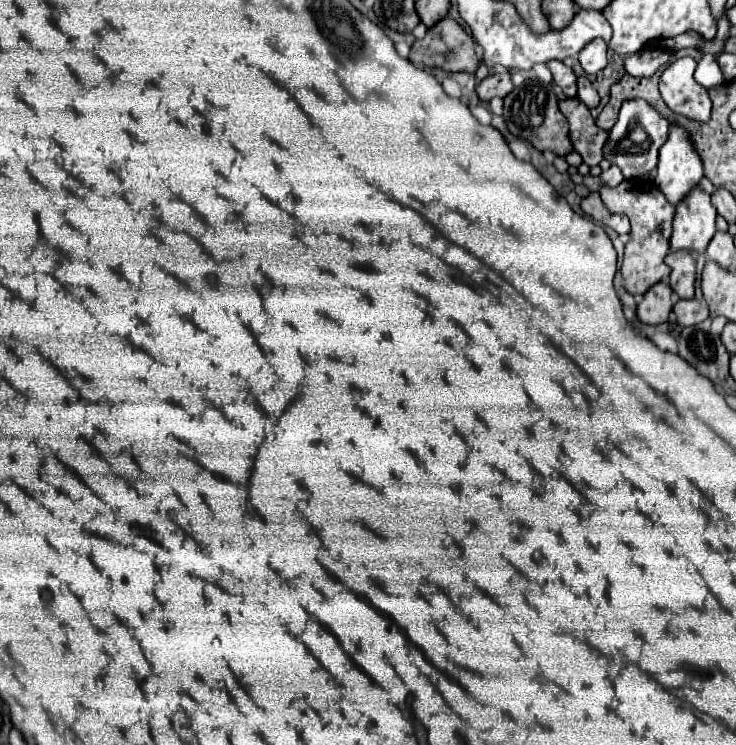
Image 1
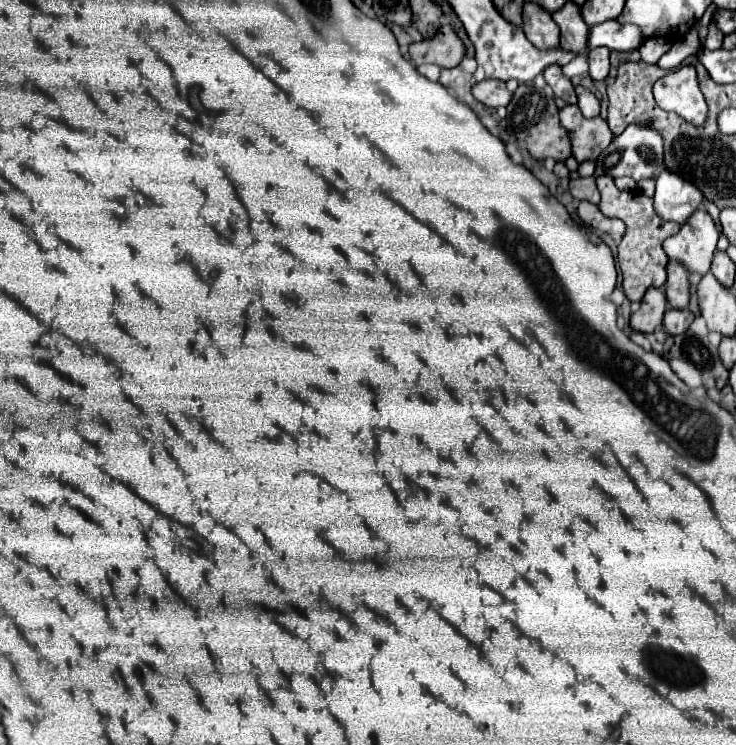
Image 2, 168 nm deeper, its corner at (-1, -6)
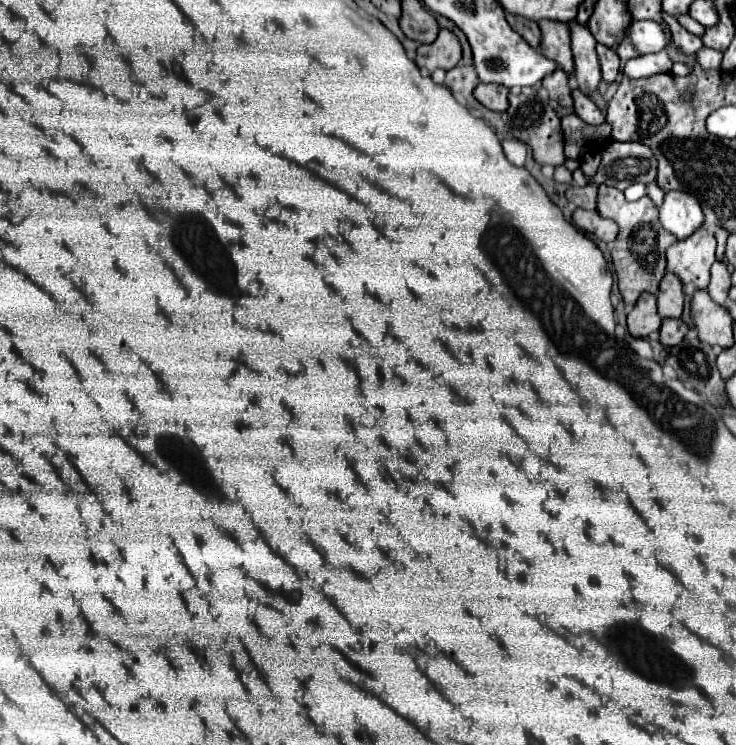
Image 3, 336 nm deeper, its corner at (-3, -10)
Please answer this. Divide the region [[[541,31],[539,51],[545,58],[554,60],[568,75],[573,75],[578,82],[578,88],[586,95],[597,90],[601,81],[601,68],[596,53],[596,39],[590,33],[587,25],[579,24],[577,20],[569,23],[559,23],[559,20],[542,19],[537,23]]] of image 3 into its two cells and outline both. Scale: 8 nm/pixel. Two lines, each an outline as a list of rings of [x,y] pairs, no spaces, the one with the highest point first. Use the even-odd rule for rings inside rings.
[[[542,19],[537,23],[541,31],[539,51],[545,58],[554,60],[568,75],[573,75],[570,28],[559,20]]]
[[[574,19],[568,23],[568,27],[574,62],[573,76],[578,82],[579,90],[590,95],[597,90],[601,81],[601,68],[595,49],[597,42],[587,25],[579,24]]]

